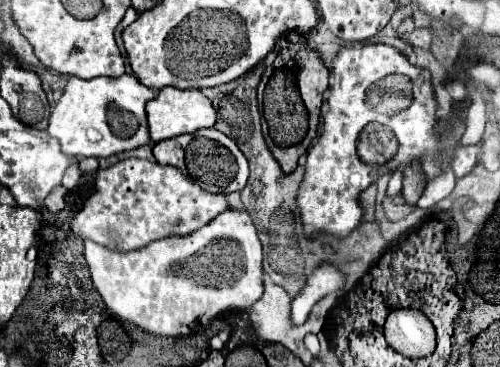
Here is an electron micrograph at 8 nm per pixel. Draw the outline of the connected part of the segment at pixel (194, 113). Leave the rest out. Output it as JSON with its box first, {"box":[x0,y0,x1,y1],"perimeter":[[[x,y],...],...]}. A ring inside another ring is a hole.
{"box":[147,86,217,144],"perimeter":[[[167,86],[167,88],[159,90],[155,100],[147,102],[147,118],[149,118],[151,142],[157,144],[159,140],[195,132],[199,128],[211,128],[217,122],[217,112],[215,112],[211,100],[201,90],[179,90],[179,88]]]}

